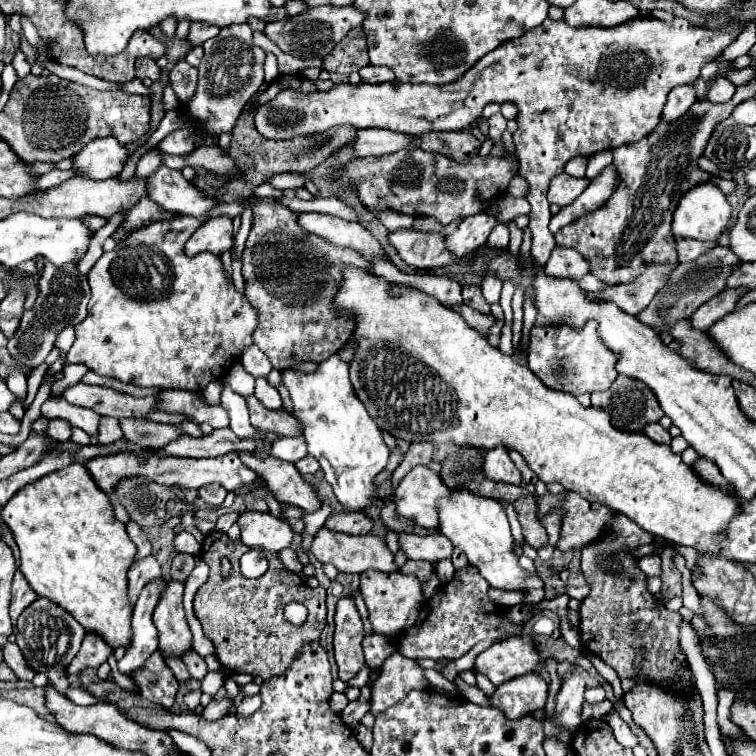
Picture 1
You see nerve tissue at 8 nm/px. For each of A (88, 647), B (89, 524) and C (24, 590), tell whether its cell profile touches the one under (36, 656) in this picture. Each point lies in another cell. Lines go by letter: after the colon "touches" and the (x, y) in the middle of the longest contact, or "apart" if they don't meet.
A: touches (78, 649)
B: touches (64, 610)
C: touches (26, 608)

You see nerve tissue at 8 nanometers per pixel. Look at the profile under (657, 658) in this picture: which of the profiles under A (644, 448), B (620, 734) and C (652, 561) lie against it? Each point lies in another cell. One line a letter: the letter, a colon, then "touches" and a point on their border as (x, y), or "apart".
A: touches (636, 523)
B: apart
C: touches (640, 568)

